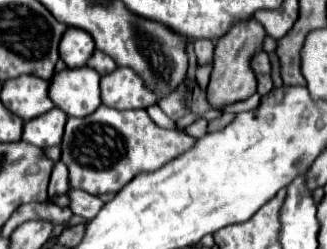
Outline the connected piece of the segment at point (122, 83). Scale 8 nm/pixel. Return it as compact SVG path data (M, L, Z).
M117 67L111 75L101 77L101 103L113 109L147 109L157 103L153 91L129 67Z

